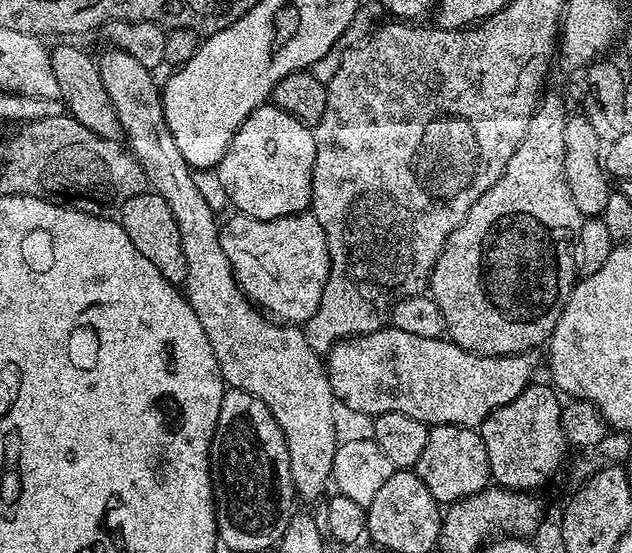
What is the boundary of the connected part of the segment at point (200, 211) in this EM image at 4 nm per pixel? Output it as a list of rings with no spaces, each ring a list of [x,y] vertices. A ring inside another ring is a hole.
[[[111,46],[105,47],[104,53],[99,53],[98,63],[100,65],[100,73],[102,74],[102,86],[106,86],[106,94],[110,94],[110,102],[114,102],[114,110],[118,114],[118,122],[122,126],[124,136],[126,137],[127,147],[130,149],[137,162],[142,166],[142,170],[146,174],[151,191],[156,192],[166,202],[166,206],[170,206],[170,214],[174,214],[174,222],[178,222],[178,234],[182,234],[182,254],[186,254],[186,278],[182,285],[182,291],[188,298],[188,304],[194,310],[194,314],[198,314],[198,322],[202,322],[202,326],[206,330],[206,338],[210,338],[210,350],[214,350],[214,358],[218,358],[218,366],[220,373],[224,379],[225,385],[228,388],[237,388],[246,394],[254,394],[254,398],[262,398],[262,402],[266,402],[266,406],[270,406],[270,414],[274,418],[274,422],[278,422],[278,426],[282,430],[282,434],[286,438],[286,446],[290,454],[290,474],[292,475],[292,485],[296,488],[296,495],[302,501],[313,502],[329,491],[330,481],[332,478],[332,467],[334,466],[334,454],[336,453],[336,445],[338,437],[336,437],[336,408],[338,404],[330,386],[327,369],[321,355],[316,353],[310,346],[307,335],[299,327],[290,324],[281,324],[269,318],[261,309],[257,308],[247,294],[240,288],[239,282],[232,275],[232,267],[230,266],[230,258],[226,258],[226,250],[222,250],[222,242],[220,241],[220,230],[222,227],[221,221],[216,221],[216,212],[212,209],[210,201],[204,197],[204,192],[200,189],[200,184],[195,180],[194,170],[186,162],[186,158],[182,158],[182,154],[178,151],[178,145],[174,142],[174,134],[170,134],[170,126],[166,126],[166,114],[164,113],[164,97],[162,95],[161,85],[156,84],[153,73],[146,67],[142,66],[142,62],[138,62],[138,58],[134,58],[130,54],[126,54],[121,48]]]

